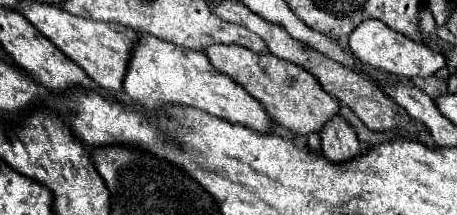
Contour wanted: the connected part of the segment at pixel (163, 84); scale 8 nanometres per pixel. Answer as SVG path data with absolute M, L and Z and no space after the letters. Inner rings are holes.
M139 34L139 44L135 46L131 60L129 60L129 70L125 76L125 92L131 96L133 102L139 102L145 106L145 110L153 114L161 114L165 104L179 104L179 106L191 106L199 108L211 116L229 120L233 124L241 124L253 130L259 130L261 134L269 134L273 128L273 120L267 114L265 106L259 104L253 96L245 92L245 88L229 76L217 72L209 58L203 56L203 52L179 48L177 44Z

